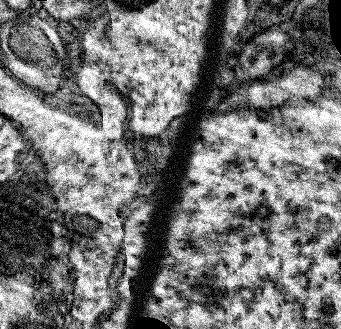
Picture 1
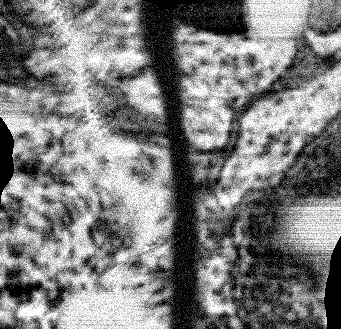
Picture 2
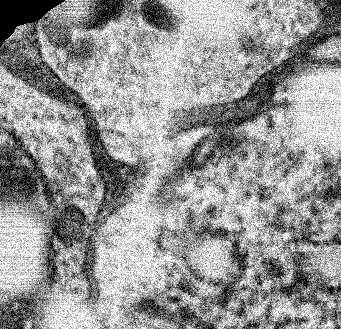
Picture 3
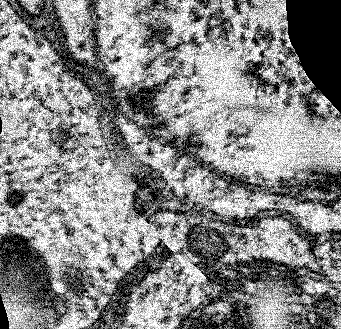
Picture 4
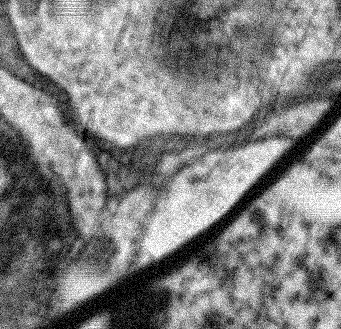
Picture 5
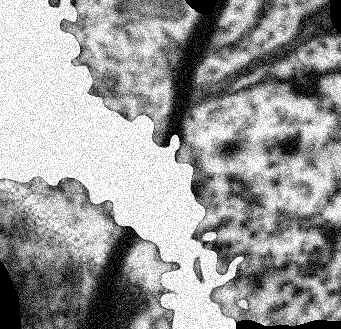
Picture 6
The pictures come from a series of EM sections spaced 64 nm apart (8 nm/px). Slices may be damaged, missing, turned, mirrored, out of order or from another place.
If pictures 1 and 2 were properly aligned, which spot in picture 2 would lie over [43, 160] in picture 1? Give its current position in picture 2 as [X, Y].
[318, 133]

